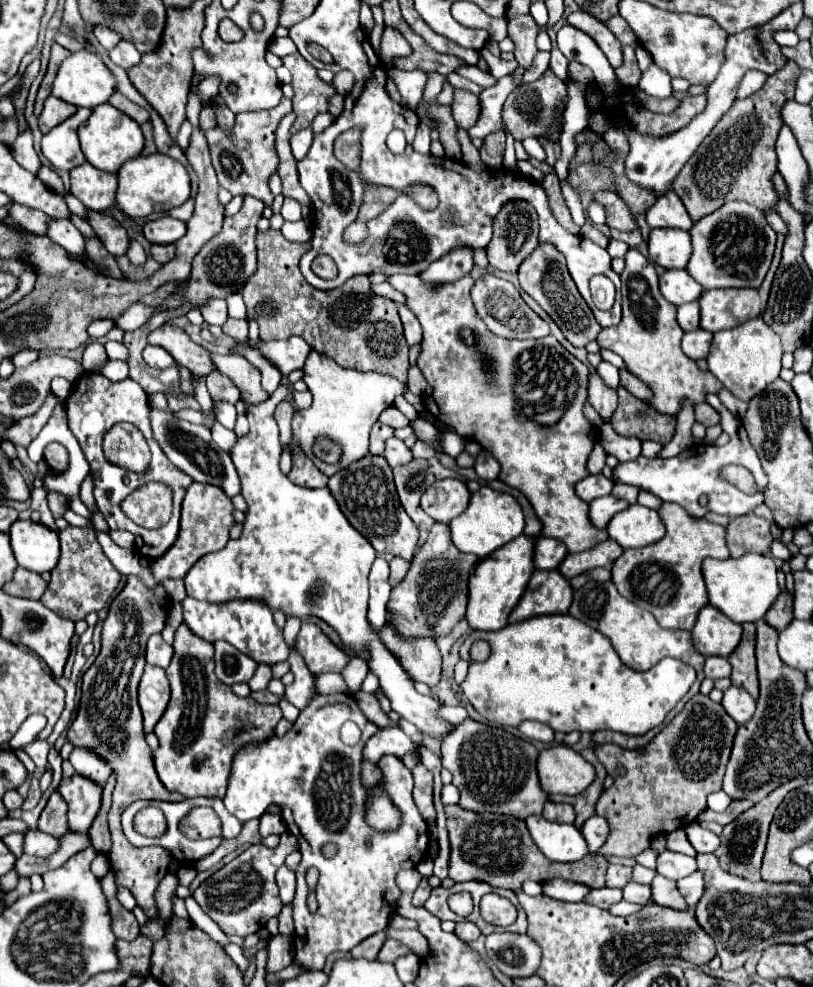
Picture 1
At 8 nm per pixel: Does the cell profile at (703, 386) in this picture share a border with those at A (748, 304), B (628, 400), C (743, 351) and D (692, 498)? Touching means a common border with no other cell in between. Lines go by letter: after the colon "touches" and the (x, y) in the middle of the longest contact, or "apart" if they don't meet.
A: apart
B: touches (659, 411)
C: touches (716, 377)
D: touches (708, 395)

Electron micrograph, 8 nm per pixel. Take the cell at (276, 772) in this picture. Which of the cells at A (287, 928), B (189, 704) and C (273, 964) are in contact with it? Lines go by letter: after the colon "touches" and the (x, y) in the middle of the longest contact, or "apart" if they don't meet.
A: touches (293, 920)
B: touches (234, 756)
C: touches (292, 948)

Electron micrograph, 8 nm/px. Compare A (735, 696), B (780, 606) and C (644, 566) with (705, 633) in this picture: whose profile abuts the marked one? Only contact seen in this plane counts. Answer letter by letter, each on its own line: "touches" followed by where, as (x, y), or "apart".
A: apart
B: apart
C: touches (697, 616)

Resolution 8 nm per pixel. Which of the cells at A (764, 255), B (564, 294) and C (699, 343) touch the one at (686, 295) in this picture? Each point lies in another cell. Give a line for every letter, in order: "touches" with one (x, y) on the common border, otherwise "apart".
A: touches (694, 279)
B: apart
C: apart

